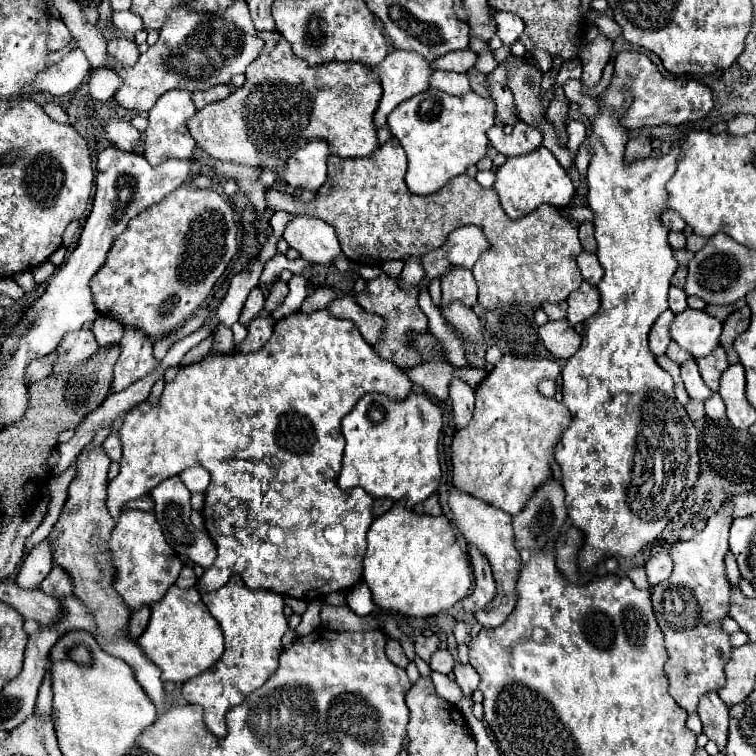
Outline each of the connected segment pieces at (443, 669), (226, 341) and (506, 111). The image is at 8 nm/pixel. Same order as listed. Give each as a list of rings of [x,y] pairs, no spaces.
[[[438,649],[438,651],[432,655],[432,659],[430,659],[430,667],[432,667],[434,671],[438,671],[438,673],[448,675],[448,673],[454,669],[454,657],[452,657],[450,651],[446,651],[446,649]]]
[[[218,323],[214,327],[214,351],[222,351],[222,353],[232,353],[234,351],[234,343],[232,343],[232,331],[230,327]]]
[[[490,83],[490,89],[492,89],[492,99],[496,103],[496,109],[498,109],[498,115],[502,119],[502,125],[508,125],[508,123],[514,125],[518,121],[518,117],[512,115],[512,109],[516,109],[516,105],[514,105],[510,89],[504,87],[504,85],[498,85],[498,83]]]

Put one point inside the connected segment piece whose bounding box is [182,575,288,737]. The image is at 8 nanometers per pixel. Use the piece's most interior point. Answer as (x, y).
(252, 622)

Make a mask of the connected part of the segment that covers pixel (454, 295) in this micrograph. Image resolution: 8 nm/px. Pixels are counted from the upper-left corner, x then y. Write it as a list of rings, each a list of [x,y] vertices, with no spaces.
[[[456,267],[450,269],[444,277],[442,277],[442,303],[440,309],[448,307],[454,301],[464,303],[466,307],[474,307],[476,305],[476,279],[472,275],[470,269],[464,267]]]

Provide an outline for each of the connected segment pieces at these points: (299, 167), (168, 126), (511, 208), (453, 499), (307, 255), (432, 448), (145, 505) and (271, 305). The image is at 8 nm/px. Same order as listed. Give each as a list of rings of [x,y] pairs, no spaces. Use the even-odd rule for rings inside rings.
[[[320,139],[310,141],[288,159],[286,169],[282,171],[286,183],[310,191],[320,189],[328,175],[326,159],[328,159],[328,143]]]
[[[184,89],[168,91],[156,101],[152,111],[148,113],[148,129],[144,133],[146,135],[144,157],[152,165],[160,165],[166,159],[190,159],[192,157],[192,153],[196,149],[196,141],[192,139],[192,135],[186,127],[186,119],[190,119],[194,113],[196,113],[196,107],[192,103],[192,93],[184,91]]]
[[[538,147],[536,151],[526,155],[508,157],[506,163],[496,171],[494,191],[498,193],[500,205],[510,219],[520,219],[530,211],[534,211],[536,207],[540,207],[542,203],[550,203],[554,207],[566,207],[576,197],[576,189],[568,173],[560,167],[556,157],[546,147]]]
[[[450,489],[450,497],[448,497],[448,505],[452,509],[454,515],[454,523],[458,527],[458,531],[464,535],[466,543],[480,549],[480,553],[488,559],[492,571],[494,571],[494,579],[498,583],[498,593],[494,597],[494,601],[486,607],[484,615],[480,615],[480,611],[476,613],[476,621],[484,627],[498,627],[502,625],[508,615],[514,611],[514,605],[518,601],[516,595],[516,581],[522,569],[522,561],[520,555],[514,547],[514,535],[512,535],[512,517],[508,513],[504,513],[502,509],[496,509],[460,489]]]
[[[296,215],[286,225],[284,239],[308,263],[332,263],[342,253],[334,227],[310,215]]]
[[[384,393],[364,395],[342,419],[346,439],[340,489],[362,487],[372,497],[406,499],[408,509],[430,497],[440,485],[438,439],[442,409],[426,393],[410,393],[406,399],[392,399]]]
[[[144,495],[141,498],[129,501],[123,505],[123,510],[126,509],[140,509],[143,511],[153,511],[154,502],[149,495]]]
[[[278,279],[278,281],[272,285],[272,289],[270,289],[270,295],[268,295],[268,299],[266,299],[266,307],[264,307],[264,309],[266,309],[268,313],[272,313],[276,307],[280,307],[280,305],[284,303],[286,295],[288,295],[288,285]]]

